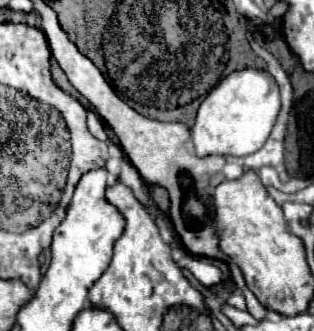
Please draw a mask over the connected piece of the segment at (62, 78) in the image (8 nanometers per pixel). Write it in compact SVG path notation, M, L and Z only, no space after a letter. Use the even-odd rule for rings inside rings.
M52 64L52 80L54 80L54 84L56 84L58 88L62 88L66 94L70 92L74 98L82 100L82 98L80 98L80 94L78 94L78 90L76 90L76 88L72 88L72 84L68 82L66 74L60 70L60 66L58 66L58 64Z

